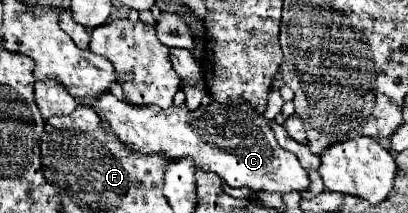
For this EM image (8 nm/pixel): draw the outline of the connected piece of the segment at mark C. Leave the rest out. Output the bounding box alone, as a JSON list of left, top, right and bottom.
[91,93,309,193]

